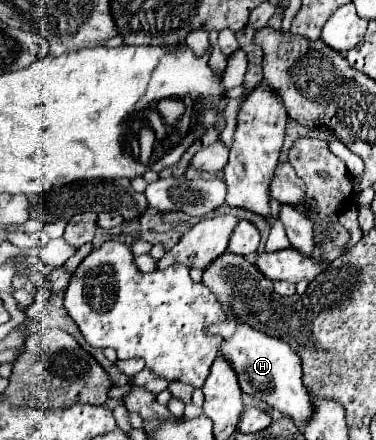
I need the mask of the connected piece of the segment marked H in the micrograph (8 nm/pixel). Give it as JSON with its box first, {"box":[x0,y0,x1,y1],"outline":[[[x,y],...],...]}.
{"box":[220,316,312,422],"outline":[[[232,316],[232,320],[236,320],[236,332],[220,344],[220,356],[228,360],[238,374],[238,384],[242,392],[264,400],[268,406],[280,410],[292,420],[306,422],[306,418],[312,416],[312,400],[302,382],[298,354],[294,354],[284,340],[254,330],[238,316]]]}

